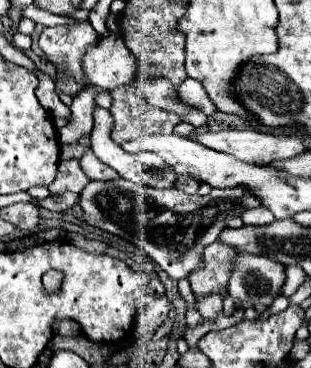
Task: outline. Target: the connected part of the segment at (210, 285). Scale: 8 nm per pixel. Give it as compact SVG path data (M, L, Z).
M221 241L211 243L203 251L205 265L189 275L189 283L191 283L193 293L197 297L203 297L211 291L219 291L221 295L225 295L225 287L227 287L227 279L231 275L233 261L235 261L235 255L229 245L225 245Z

